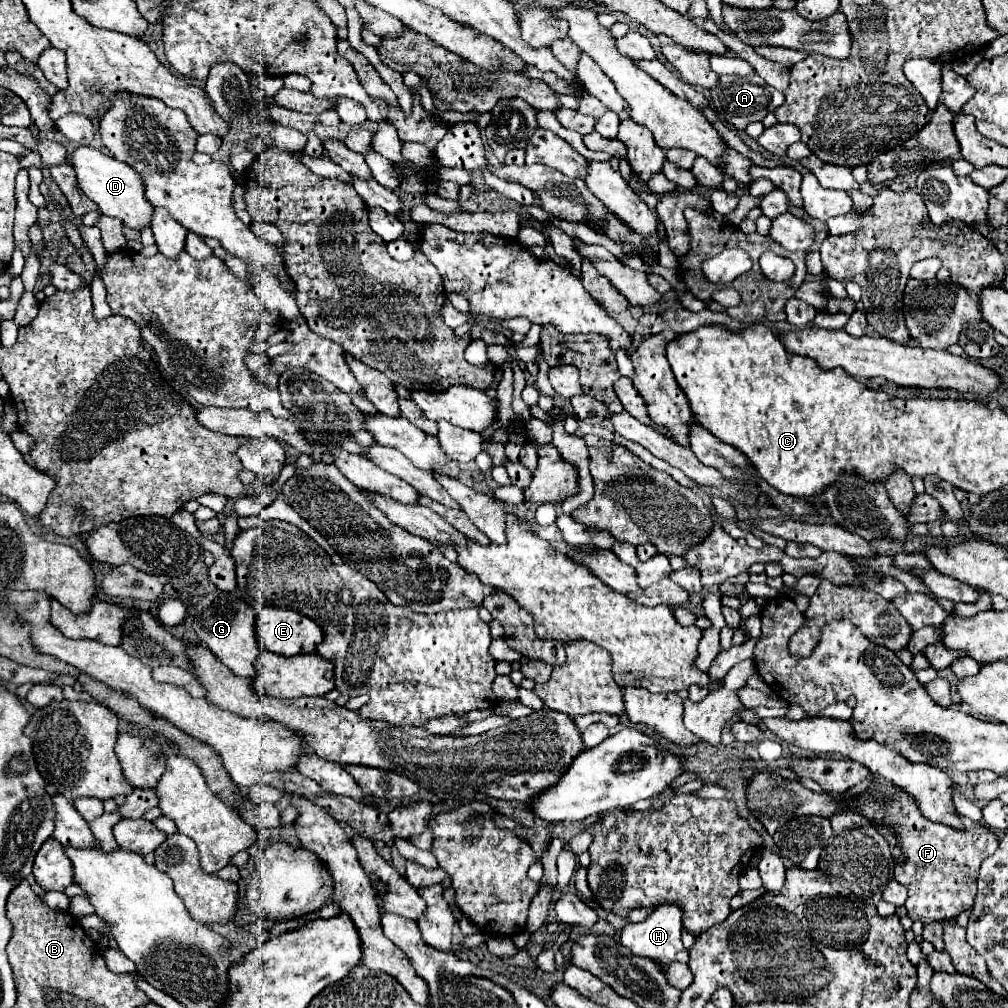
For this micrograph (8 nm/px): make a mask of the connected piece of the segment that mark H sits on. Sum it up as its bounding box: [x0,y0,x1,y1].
[622,905,688,963]

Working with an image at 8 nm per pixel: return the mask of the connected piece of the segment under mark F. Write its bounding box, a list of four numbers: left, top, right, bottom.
[850,777,998,925]

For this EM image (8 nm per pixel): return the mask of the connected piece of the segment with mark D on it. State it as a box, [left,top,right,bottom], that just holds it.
[72,147,152,229]

